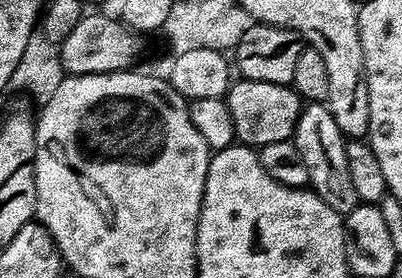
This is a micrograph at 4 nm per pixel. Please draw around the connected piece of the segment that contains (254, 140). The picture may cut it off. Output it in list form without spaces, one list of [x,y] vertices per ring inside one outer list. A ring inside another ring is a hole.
[[[248,80],[238,81],[229,99],[233,112],[235,135],[244,145],[254,146],[261,142],[289,140],[298,131],[302,116],[307,112],[309,102],[301,90],[286,80]]]

